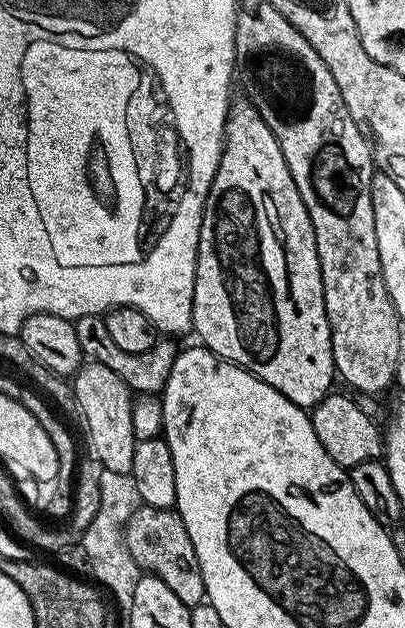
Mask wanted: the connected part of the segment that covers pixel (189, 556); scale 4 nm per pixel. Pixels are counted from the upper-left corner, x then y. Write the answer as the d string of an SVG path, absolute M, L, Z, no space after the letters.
M141 506L126 524L125 543L127 550L143 573L159 578L167 584L168 590L180 598L189 609L194 609L206 600L206 587L192 546L188 530L174 508L147 508Z

